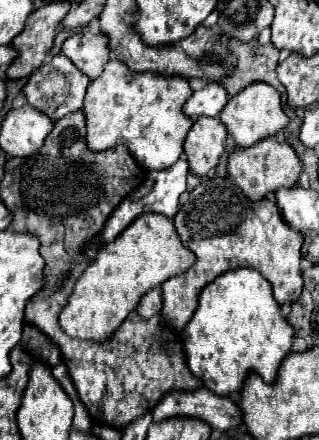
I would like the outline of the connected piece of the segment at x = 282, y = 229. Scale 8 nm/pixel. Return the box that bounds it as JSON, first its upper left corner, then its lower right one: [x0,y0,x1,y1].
[160,177,302,331]

